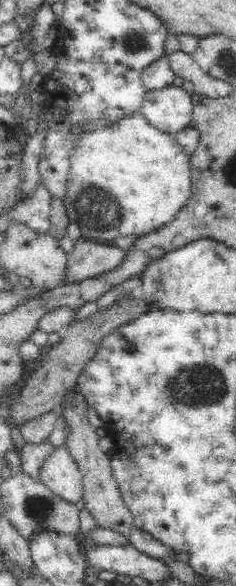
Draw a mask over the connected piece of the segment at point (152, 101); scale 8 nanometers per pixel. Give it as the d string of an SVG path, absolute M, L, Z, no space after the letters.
M178 86L148 91L141 114L162 132L175 134L190 126L193 118L193 96Z

